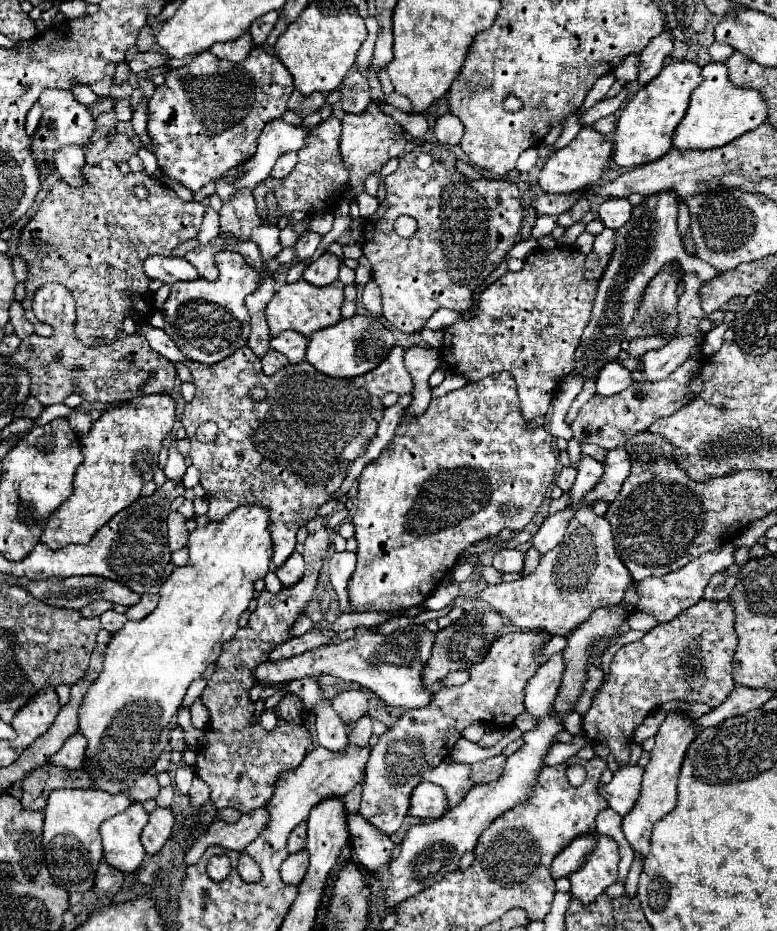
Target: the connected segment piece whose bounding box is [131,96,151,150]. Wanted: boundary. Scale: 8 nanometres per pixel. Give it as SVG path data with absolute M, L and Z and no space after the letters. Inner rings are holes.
M143 96L141 102L137 104L135 112L133 112L131 124L133 124L133 132L135 132L135 136L139 138L141 146L147 148L147 150L151 150L151 148L149 148L149 134L147 134L147 102L149 102L149 98Z

